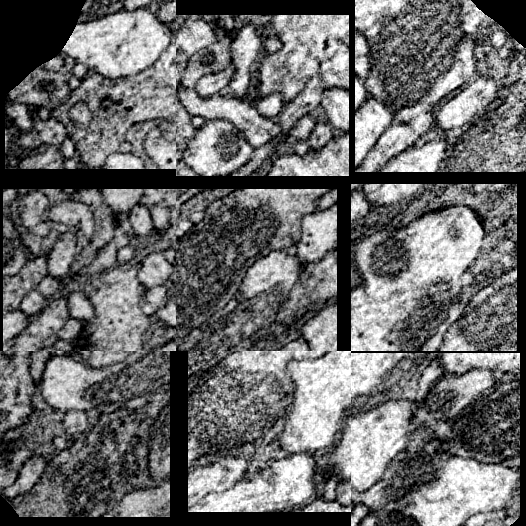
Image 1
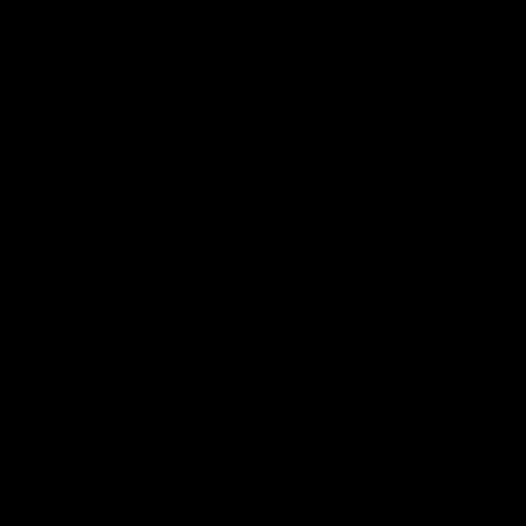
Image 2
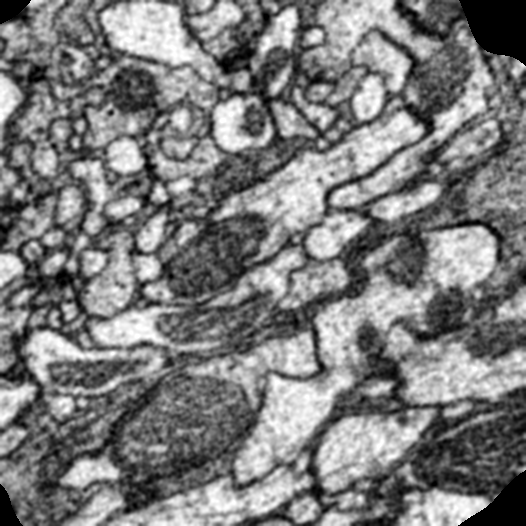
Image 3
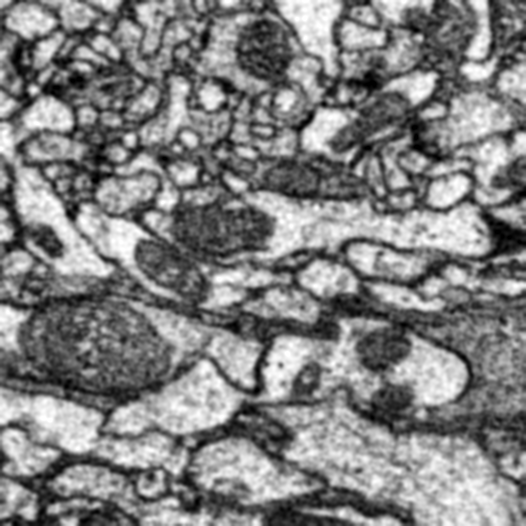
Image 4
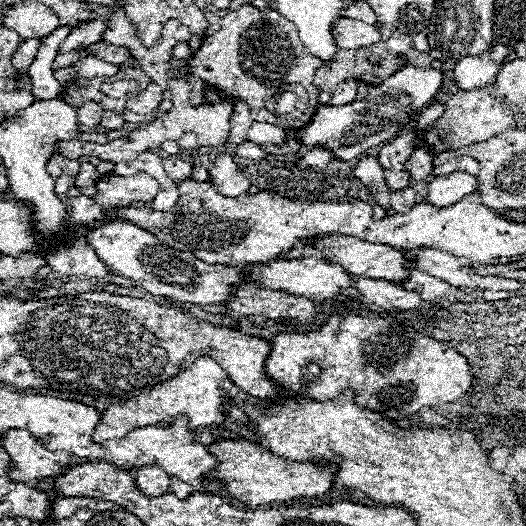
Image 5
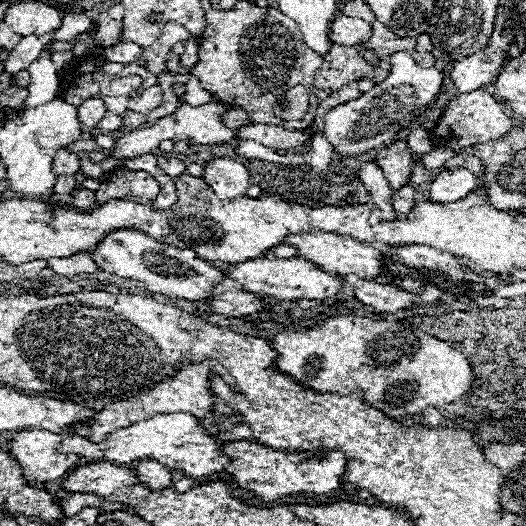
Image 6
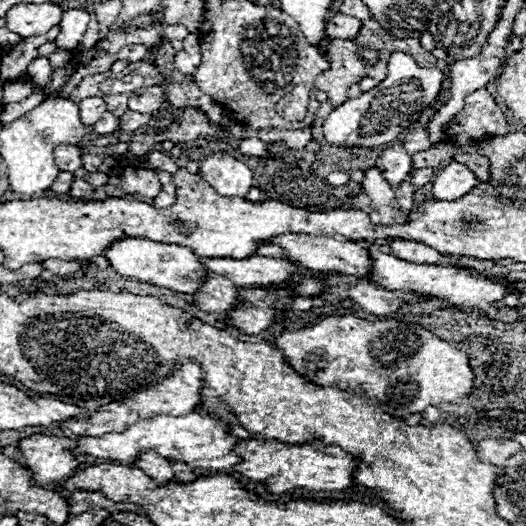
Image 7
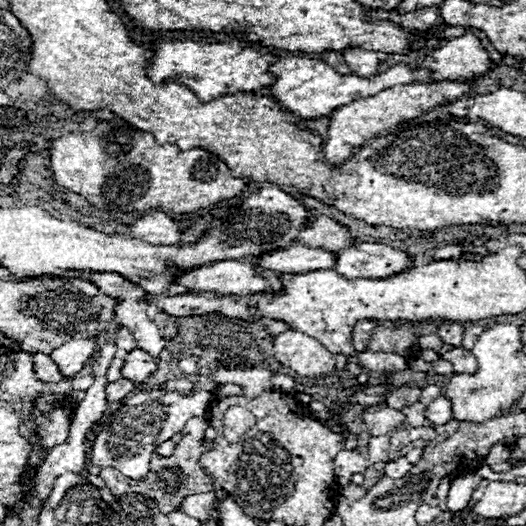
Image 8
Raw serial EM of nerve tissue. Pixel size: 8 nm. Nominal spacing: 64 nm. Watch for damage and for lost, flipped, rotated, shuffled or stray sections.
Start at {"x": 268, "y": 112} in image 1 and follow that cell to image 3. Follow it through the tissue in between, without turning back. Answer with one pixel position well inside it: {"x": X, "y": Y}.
{"x": 319, "y": 91}

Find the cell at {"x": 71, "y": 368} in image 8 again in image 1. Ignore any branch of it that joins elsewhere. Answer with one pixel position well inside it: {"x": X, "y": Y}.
{"x": 344, "y": 113}

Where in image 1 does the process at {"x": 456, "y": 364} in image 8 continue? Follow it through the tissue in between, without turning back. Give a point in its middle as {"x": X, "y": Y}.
{"x": 40, "y": 351}

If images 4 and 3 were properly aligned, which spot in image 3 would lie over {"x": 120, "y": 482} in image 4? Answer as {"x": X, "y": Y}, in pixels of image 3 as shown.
{"x": 277, "y": 524}

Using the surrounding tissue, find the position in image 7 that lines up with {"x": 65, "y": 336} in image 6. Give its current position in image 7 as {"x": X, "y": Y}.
{"x": 65, "y": 336}

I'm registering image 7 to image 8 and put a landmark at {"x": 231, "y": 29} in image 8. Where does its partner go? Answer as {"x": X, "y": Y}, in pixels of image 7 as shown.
{"x": 285, "y": 498}

